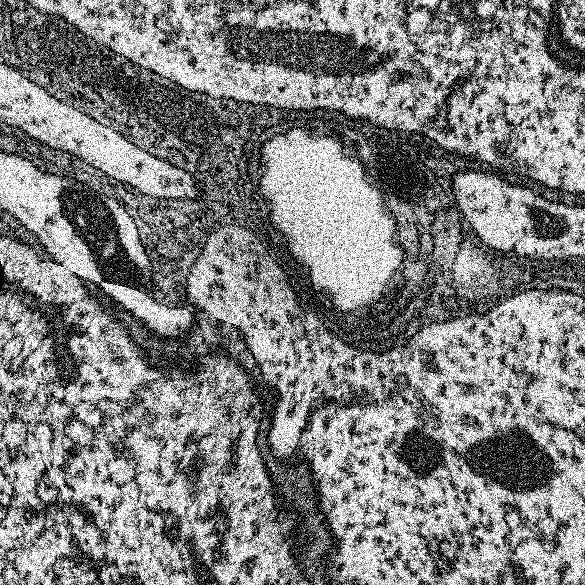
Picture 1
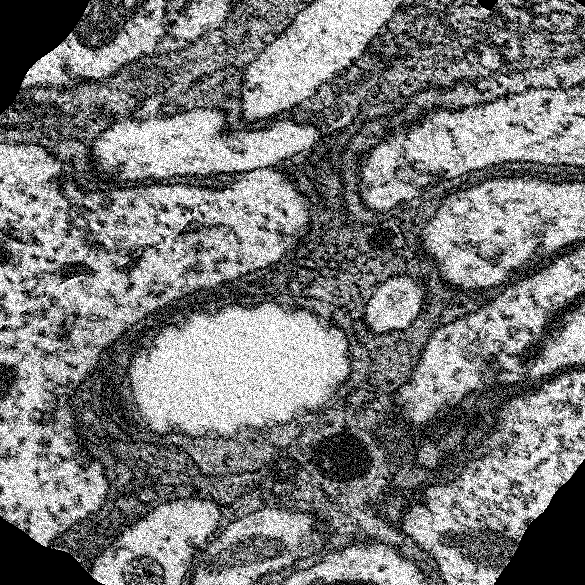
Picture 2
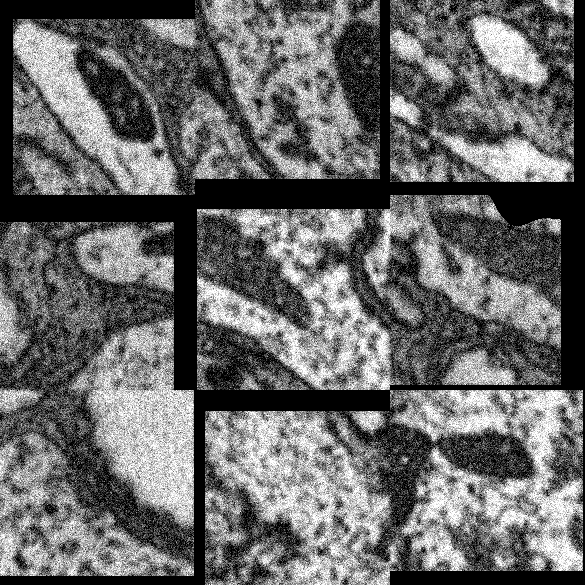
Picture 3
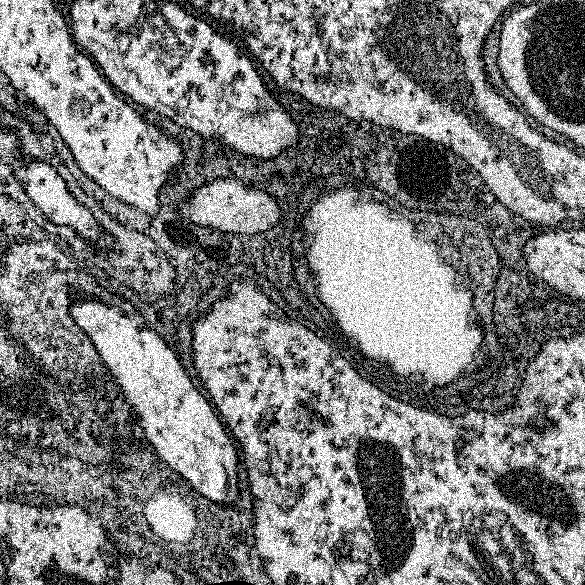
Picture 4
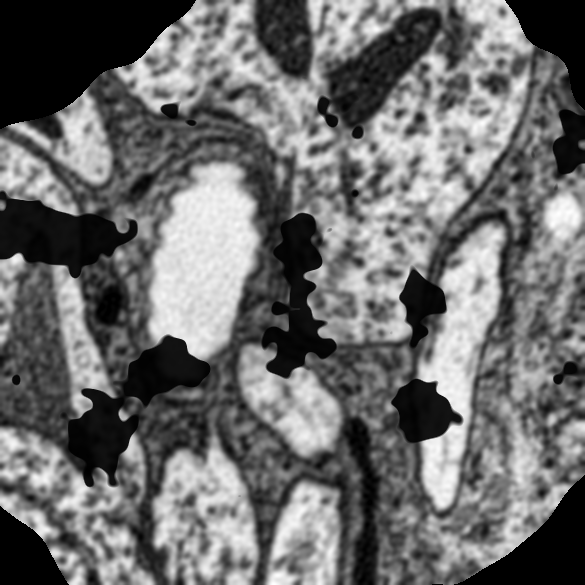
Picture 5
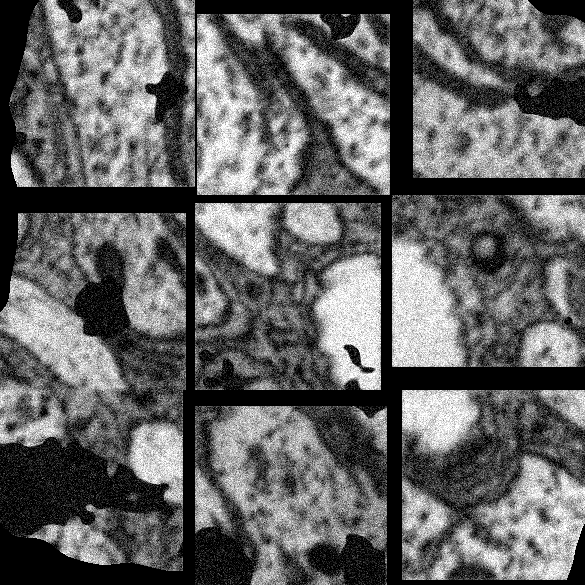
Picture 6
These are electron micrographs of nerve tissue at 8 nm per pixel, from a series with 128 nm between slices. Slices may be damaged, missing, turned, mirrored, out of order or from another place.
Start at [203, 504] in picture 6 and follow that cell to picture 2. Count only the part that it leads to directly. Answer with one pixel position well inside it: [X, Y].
[197, 142]

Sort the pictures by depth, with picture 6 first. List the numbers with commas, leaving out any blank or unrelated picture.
6, 2, 4, 5, 3, 1

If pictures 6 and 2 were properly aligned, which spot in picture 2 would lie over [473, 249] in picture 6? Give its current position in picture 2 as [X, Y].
[286, 455]

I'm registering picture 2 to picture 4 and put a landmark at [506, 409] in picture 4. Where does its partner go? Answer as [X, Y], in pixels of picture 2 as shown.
[99, 397]

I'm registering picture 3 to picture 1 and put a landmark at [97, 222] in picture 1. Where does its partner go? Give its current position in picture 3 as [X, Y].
[104, 65]

